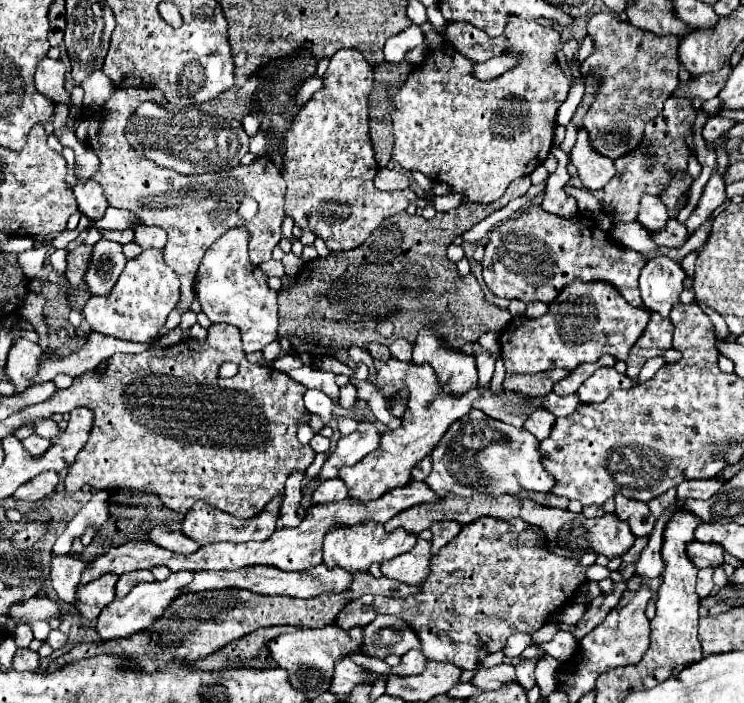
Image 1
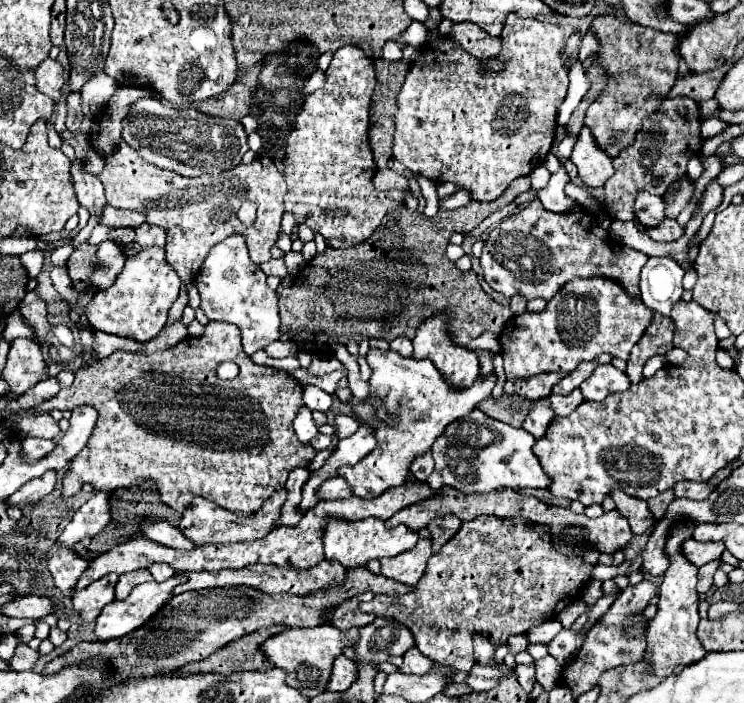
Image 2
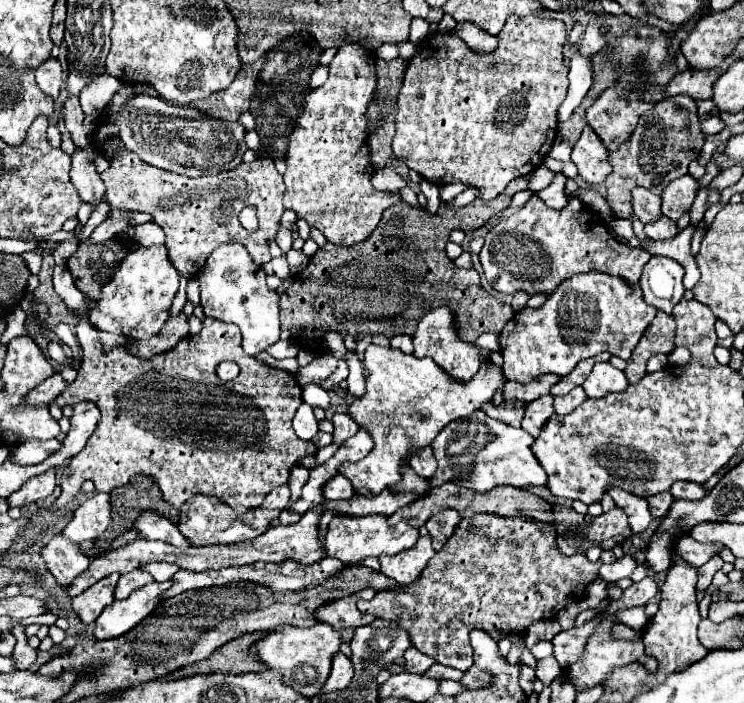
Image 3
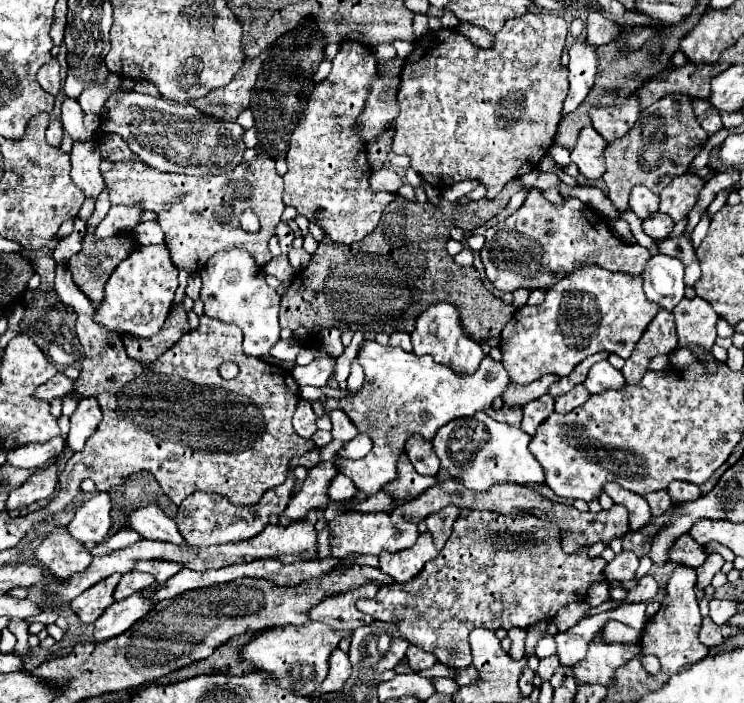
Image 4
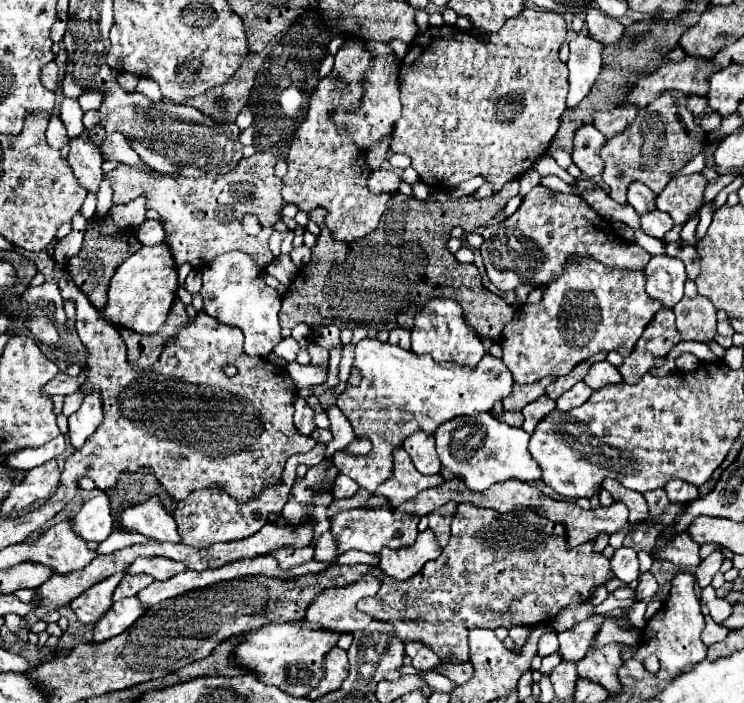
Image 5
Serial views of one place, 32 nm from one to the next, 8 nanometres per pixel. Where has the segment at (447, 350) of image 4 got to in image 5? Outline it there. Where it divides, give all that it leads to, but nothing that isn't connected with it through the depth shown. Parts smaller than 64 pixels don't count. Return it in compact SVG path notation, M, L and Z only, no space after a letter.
M430 300L428 306L416 314L412 330L412 352L430 354L436 362L454 362L466 368L474 368L486 354L482 340L468 328L462 308L454 300Z

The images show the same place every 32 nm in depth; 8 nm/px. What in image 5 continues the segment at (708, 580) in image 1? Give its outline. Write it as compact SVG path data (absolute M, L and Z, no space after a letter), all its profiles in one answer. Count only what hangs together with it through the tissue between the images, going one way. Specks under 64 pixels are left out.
M712 552L712 554L694 570L696 582L698 582L700 588L706 588L706 586L712 582L712 578L714 578L714 574L720 570L722 562L724 562L724 556L722 556L720 552Z

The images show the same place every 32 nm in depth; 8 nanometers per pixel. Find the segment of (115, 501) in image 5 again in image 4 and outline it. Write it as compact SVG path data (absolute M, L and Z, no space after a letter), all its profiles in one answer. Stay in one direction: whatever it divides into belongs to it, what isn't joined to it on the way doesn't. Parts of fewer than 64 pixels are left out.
M148 472L130 476L122 486L112 488L108 494L112 498L112 526L108 530L108 536L128 528L126 516L130 514L130 510L142 508L144 504L160 506L170 518L176 518L178 512L178 508L168 498L164 498L162 488Z

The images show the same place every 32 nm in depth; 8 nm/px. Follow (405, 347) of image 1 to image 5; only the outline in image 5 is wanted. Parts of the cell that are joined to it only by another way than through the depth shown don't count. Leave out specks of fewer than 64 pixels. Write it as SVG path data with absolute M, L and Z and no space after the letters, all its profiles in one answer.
M396 328L390 332L390 344L396 344L404 350L410 350L410 332L408 330L402 330L402 328Z

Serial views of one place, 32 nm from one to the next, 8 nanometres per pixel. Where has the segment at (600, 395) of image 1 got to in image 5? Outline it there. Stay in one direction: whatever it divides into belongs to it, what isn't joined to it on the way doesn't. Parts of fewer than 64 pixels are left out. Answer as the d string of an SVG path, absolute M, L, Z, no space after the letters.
M596 362L592 364L590 372L586 374L584 382L592 388L592 390L600 390L608 384L620 384L622 382L622 374L618 372L618 368L614 368L610 362Z

